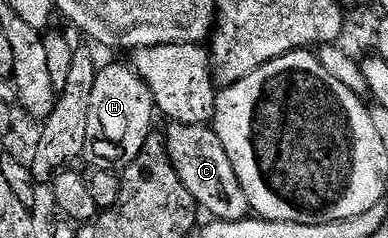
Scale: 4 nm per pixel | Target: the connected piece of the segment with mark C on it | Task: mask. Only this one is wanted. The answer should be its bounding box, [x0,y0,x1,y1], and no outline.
[163,124,251,222]

